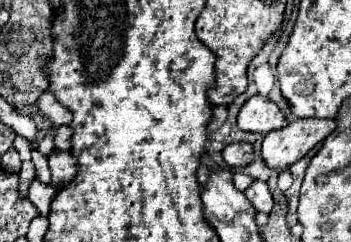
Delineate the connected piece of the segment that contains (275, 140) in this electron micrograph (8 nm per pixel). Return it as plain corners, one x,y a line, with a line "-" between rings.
293,119
279,131
271,131
263,141
263,161
275,171
289,169
303,159
317,143
335,129
331,119

